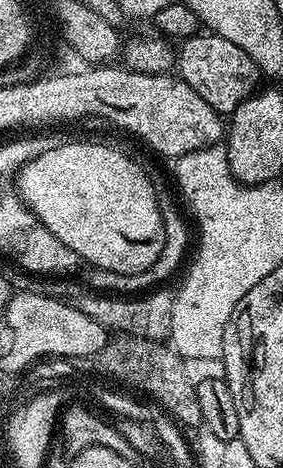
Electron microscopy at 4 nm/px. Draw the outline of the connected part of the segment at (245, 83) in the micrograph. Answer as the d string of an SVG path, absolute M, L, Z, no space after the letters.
M197 33L183 40L175 52L174 63L179 78L184 79L186 85L190 85L190 89L194 89L194 93L198 93L198 97L202 97L202 101L206 101L206 105L210 105L210 109L217 111L221 117L231 116L242 101L253 95L258 87L256 82L262 79L254 61L250 61L238 45L226 41L226 37L211 33Z

